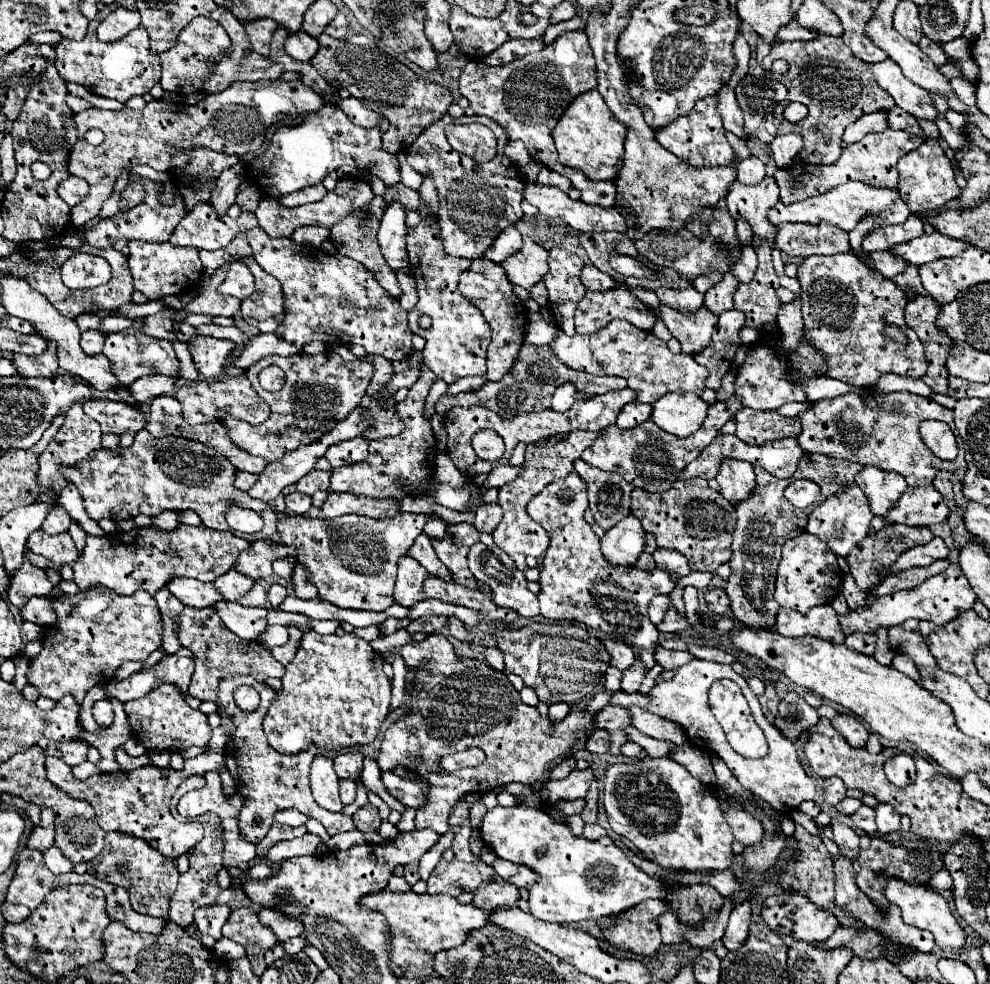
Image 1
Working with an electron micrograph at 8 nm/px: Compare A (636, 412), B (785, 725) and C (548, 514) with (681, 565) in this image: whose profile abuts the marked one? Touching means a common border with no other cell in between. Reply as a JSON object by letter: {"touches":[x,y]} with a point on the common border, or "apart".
{"A":"apart","B":"apart","C":{"touches":[663,570]}}

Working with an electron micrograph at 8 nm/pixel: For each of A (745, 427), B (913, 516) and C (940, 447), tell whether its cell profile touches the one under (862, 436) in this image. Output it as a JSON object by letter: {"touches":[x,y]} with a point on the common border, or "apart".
{"A":{"touches":[800,426]},"B":{"touches":[920,485]},"C":{"touches":[922,440]}}

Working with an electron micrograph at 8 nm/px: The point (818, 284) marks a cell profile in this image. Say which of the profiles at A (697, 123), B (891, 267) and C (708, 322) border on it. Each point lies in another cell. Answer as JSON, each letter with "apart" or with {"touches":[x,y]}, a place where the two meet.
{"A":"apart","B":{"touches":[879,273]},"C":"apart"}

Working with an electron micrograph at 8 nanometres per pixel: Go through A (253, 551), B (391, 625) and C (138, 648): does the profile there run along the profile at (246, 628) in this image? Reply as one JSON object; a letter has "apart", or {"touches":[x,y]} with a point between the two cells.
{"A":"apart","B":"apart","C":"apart"}

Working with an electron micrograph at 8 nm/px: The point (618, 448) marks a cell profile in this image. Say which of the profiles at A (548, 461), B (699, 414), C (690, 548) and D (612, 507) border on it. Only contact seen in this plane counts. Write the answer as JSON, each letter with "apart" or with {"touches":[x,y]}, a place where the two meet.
{"A":{"touches":[590,446]},"B":{"touches":[680,436]},"C":{"touches":[657,492]},"D":{"touches":[608,471]}}

